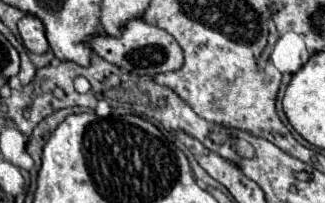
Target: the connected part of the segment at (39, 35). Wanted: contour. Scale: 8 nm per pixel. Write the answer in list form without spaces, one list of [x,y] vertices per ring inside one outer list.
[[[24,16],[20,22],[18,22],[18,32],[20,32],[20,38],[24,42],[24,46],[34,52],[34,54],[44,54],[48,52],[48,40],[46,40],[46,28],[42,24],[40,18],[36,16]]]

